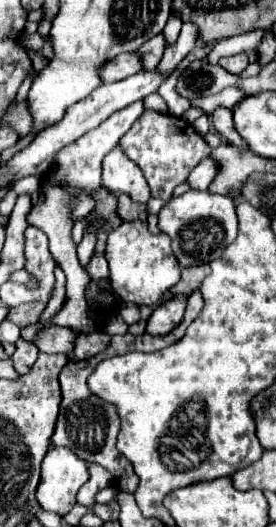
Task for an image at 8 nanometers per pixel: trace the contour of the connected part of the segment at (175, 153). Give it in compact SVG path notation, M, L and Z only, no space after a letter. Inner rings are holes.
M146 109L142 113L142 117L132 125L130 133L122 137L120 147L134 163L138 163L150 185L152 195L164 201L172 197L172 191L182 185L188 179L190 171L212 151L202 135L198 135L188 121L152 109Z

